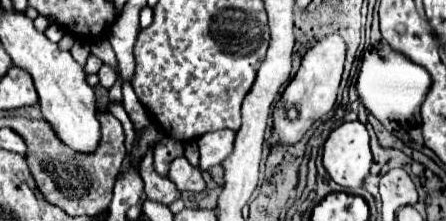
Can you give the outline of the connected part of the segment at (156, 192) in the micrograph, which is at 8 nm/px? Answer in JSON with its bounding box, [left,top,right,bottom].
[140,151,182,205]

